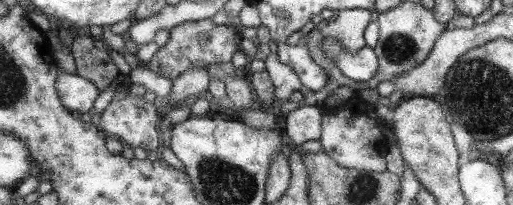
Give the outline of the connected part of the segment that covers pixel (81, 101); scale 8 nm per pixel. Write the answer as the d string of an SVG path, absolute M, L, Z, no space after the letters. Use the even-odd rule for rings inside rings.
M60 72L56 77L55 87L58 89L63 108L75 115L86 112L98 94L94 84L71 73Z

